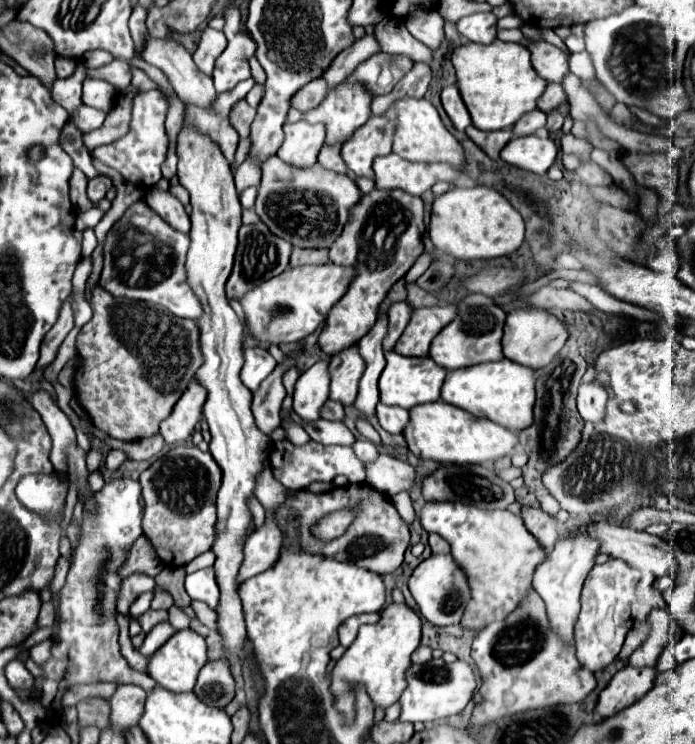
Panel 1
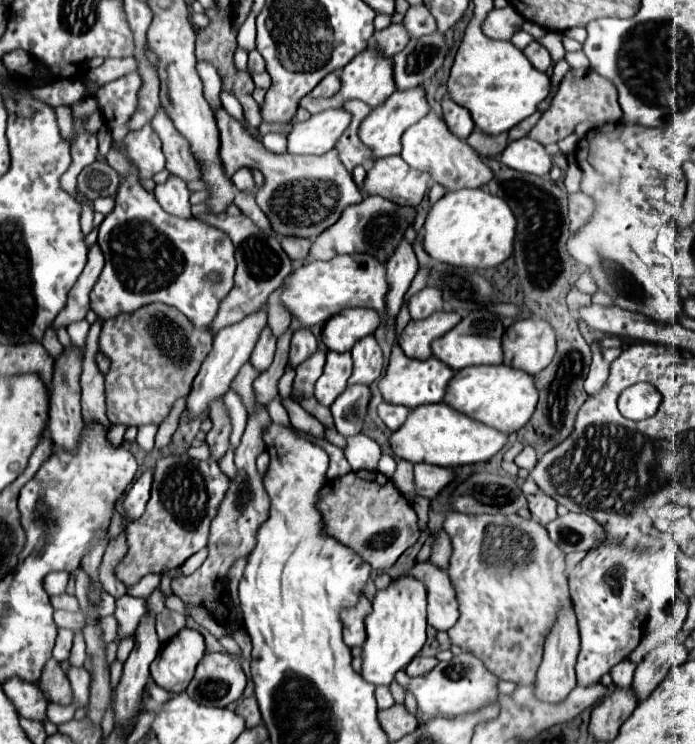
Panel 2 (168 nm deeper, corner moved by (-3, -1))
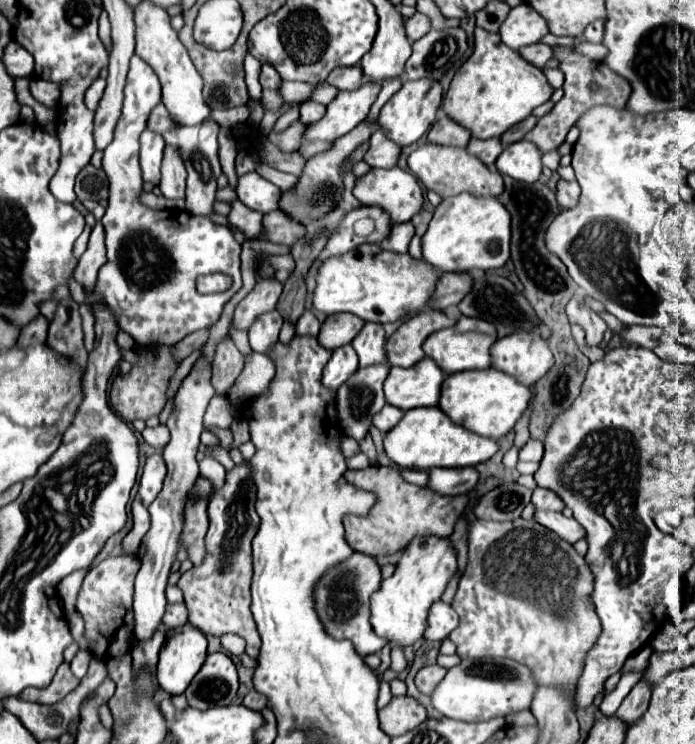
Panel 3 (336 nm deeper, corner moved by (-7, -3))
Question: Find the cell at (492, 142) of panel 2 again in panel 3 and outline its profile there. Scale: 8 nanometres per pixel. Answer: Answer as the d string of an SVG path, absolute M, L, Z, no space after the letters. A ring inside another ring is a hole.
M470 139L470 143L468 143L468 147L466 147L470 153L474 153L476 157L480 157L482 159L482 163L484 165L488 165L490 169L494 167L494 163L496 163L496 159L498 159L498 155L504 151L504 147L502 147L502 141L500 139Z

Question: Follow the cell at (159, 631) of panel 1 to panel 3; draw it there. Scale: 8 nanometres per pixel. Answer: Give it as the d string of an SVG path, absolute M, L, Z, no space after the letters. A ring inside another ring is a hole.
M180 603L180 605L168 605L162 623L166 625L166 629L176 629L176 627L186 625L188 623L188 611L186 611L184 603Z

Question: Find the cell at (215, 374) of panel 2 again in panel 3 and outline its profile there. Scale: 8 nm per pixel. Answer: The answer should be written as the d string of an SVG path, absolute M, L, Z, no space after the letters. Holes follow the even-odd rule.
M272 279L258 281L256 287L246 295L246 299L238 303L232 317L232 329L248 331L252 323L258 319L258 315L276 309L280 295L282 295L282 283L276 283Z

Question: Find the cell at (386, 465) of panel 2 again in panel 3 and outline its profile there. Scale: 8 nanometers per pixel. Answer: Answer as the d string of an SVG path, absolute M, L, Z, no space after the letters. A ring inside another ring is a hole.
M402 469L400 473L402 473L402 477L404 477L408 483L414 483L414 485L420 485L420 487L426 487L426 483L428 483L428 475L426 475L426 471Z

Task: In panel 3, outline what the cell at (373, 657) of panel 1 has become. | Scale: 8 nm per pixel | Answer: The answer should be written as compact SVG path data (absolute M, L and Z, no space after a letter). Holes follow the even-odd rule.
M416 539L416 543L412 543L412 547L408 547L408 551L400 557L394 575L384 579L370 599L370 623L376 635L400 649L412 647L416 641L424 639L428 609L442 597L448 579L456 573L456 567L456 555L448 545L448 539Z

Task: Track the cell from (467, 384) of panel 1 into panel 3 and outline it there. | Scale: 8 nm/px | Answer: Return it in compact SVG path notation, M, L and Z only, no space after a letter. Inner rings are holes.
M474 369L474 371L460 371L452 373L444 379L442 395L438 401L438 407L454 421L470 431L476 431L478 435L500 439L508 431L514 429L516 421L524 415L528 409L528 403L532 399L532 389L522 385L516 377L496 371L496 369Z

